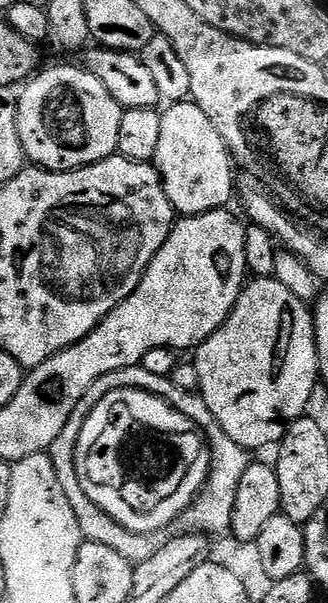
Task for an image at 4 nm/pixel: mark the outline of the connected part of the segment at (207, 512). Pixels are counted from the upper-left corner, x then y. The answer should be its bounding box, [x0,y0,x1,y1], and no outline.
[49,365,253,563]

